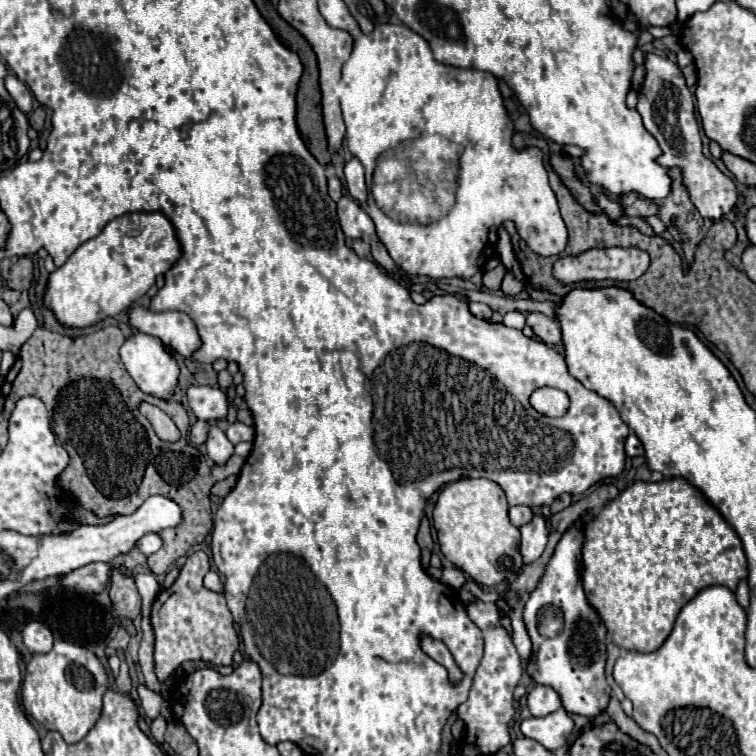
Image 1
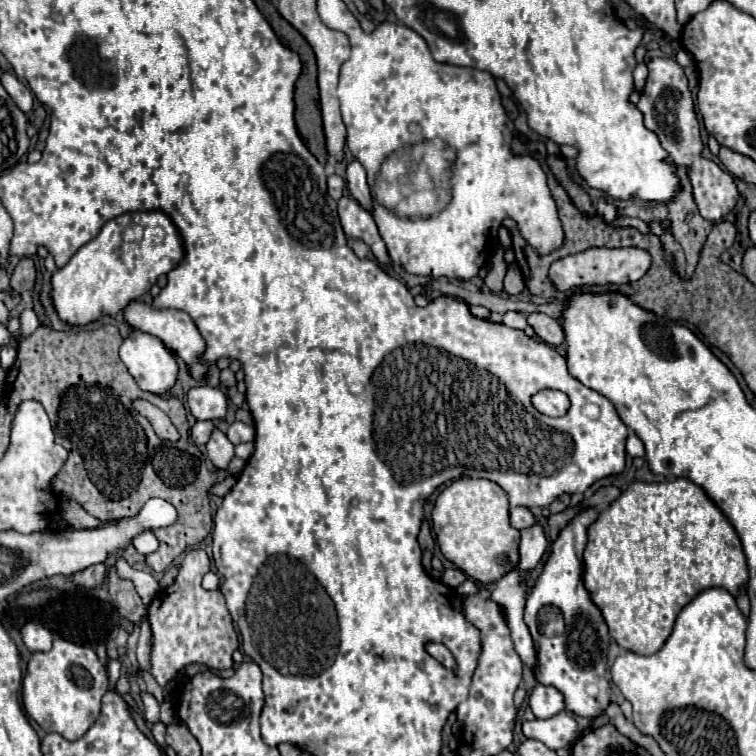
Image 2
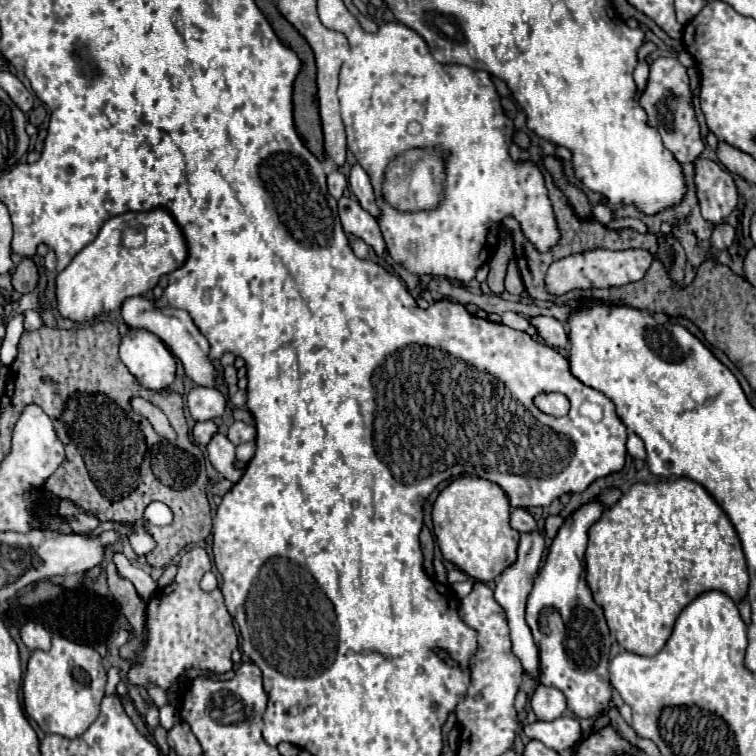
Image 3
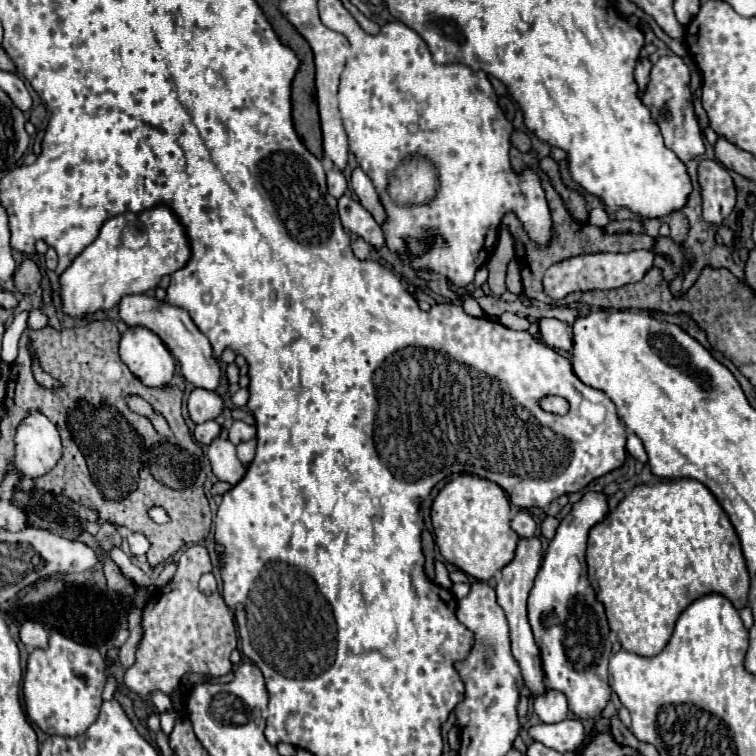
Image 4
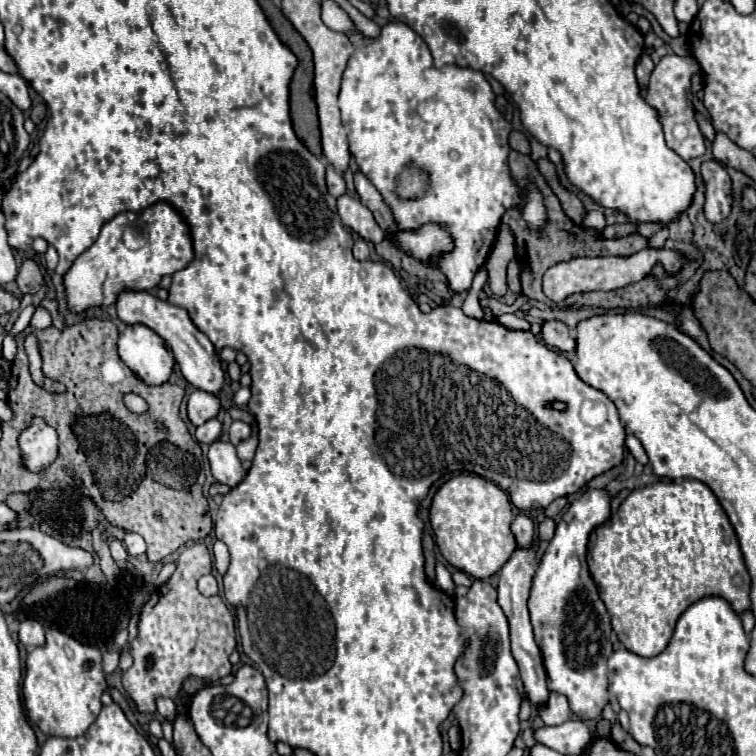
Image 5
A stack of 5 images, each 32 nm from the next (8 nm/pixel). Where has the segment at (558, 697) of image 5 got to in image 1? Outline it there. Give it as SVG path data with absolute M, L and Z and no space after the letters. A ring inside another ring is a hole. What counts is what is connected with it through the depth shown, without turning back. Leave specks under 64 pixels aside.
M534 686L526 694L526 704L528 704L532 716L546 716L548 712L554 712L556 708L562 706L558 694L546 686Z

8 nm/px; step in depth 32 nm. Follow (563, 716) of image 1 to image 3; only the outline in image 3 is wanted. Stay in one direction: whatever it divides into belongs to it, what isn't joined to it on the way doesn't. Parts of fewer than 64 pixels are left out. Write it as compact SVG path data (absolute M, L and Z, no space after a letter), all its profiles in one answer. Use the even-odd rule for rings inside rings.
M564 714L556 720L544 722L544 720L536 720L532 724L524 724L524 734L528 738L540 740L542 744L546 744L548 748L560 752L564 748L574 748L580 738L582 738L582 730L576 718Z

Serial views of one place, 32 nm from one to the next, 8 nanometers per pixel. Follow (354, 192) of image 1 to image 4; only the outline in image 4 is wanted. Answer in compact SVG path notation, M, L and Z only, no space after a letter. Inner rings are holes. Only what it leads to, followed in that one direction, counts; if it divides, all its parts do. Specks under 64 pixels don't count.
M360 166L354 168L354 172L352 172L352 190L356 192L360 204L374 216L374 220L382 224L384 218L386 218L384 208L382 208L382 204L378 200L378 194L376 194L370 178L364 174L364 170Z

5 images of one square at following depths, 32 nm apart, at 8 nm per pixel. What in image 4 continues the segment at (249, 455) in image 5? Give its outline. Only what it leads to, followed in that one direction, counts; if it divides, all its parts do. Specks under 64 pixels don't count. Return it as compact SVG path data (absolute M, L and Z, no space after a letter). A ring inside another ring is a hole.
M248 440L244 444L238 444L236 450L238 450L238 460L242 460L242 464L248 464L256 452L256 440Z

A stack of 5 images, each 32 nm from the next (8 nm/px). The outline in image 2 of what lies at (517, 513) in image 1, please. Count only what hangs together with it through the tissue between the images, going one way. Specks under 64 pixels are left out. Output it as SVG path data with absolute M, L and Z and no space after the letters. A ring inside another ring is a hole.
M524 506L510 508L510 524L514 528L518 528L518 530L528 528L528 524L532 524L532 520L534 520L534 516L532 516L532 512L528 508L524 508Z

